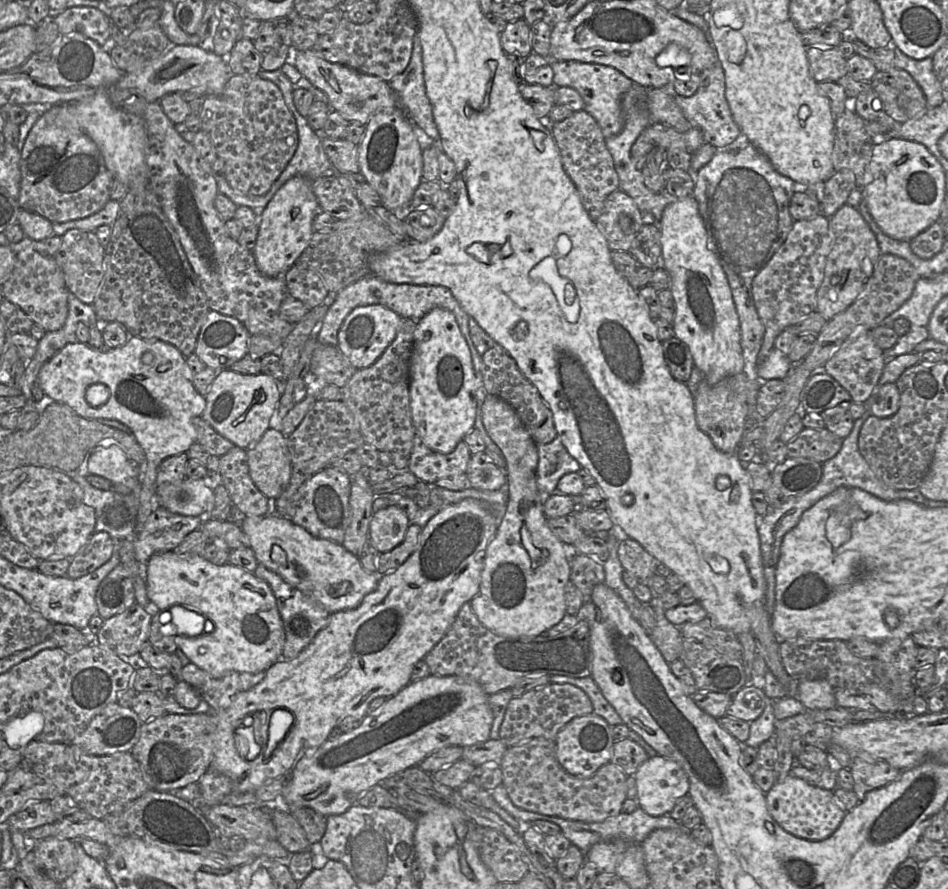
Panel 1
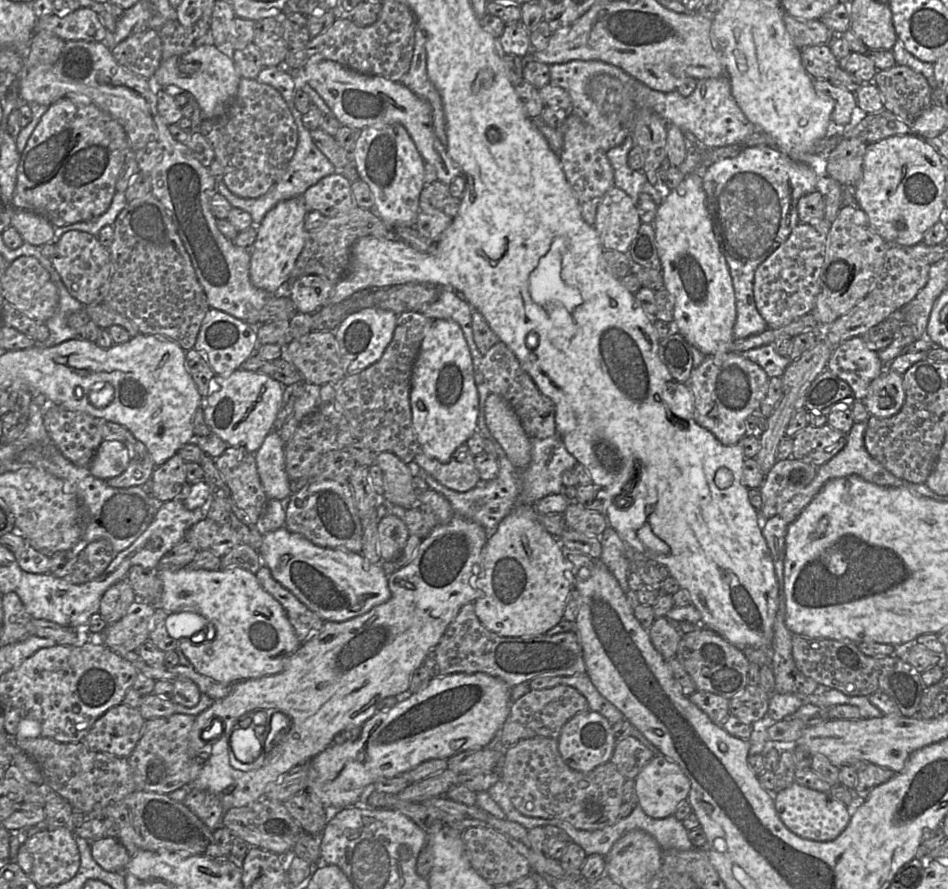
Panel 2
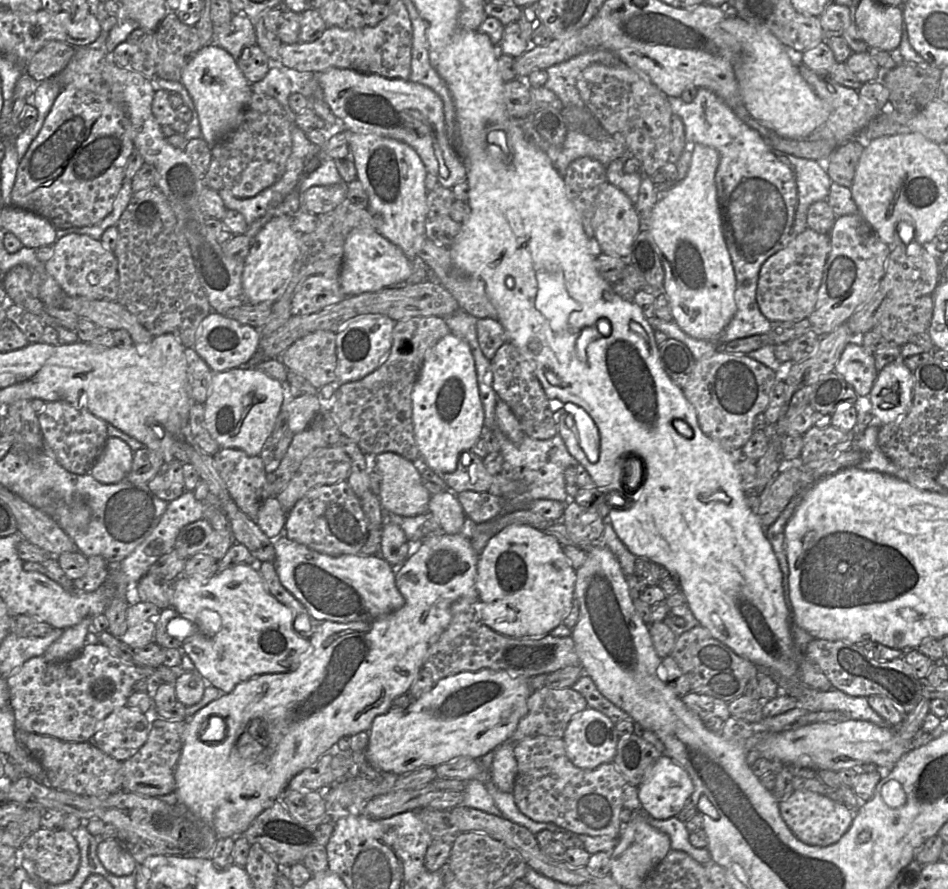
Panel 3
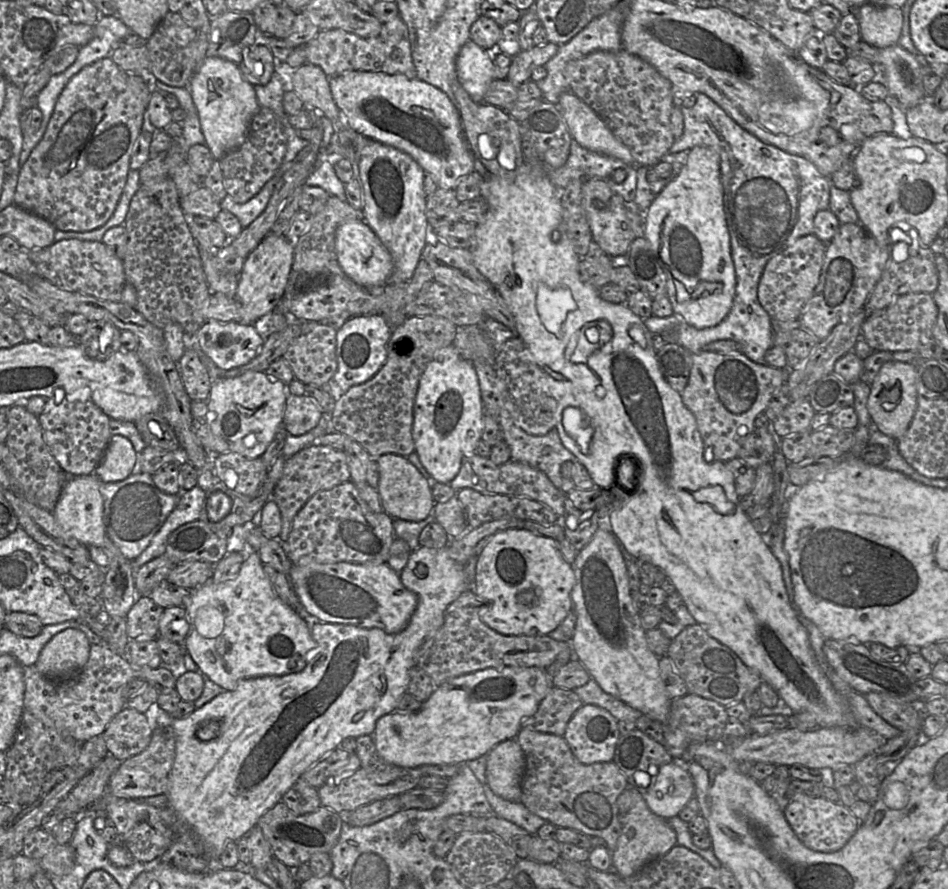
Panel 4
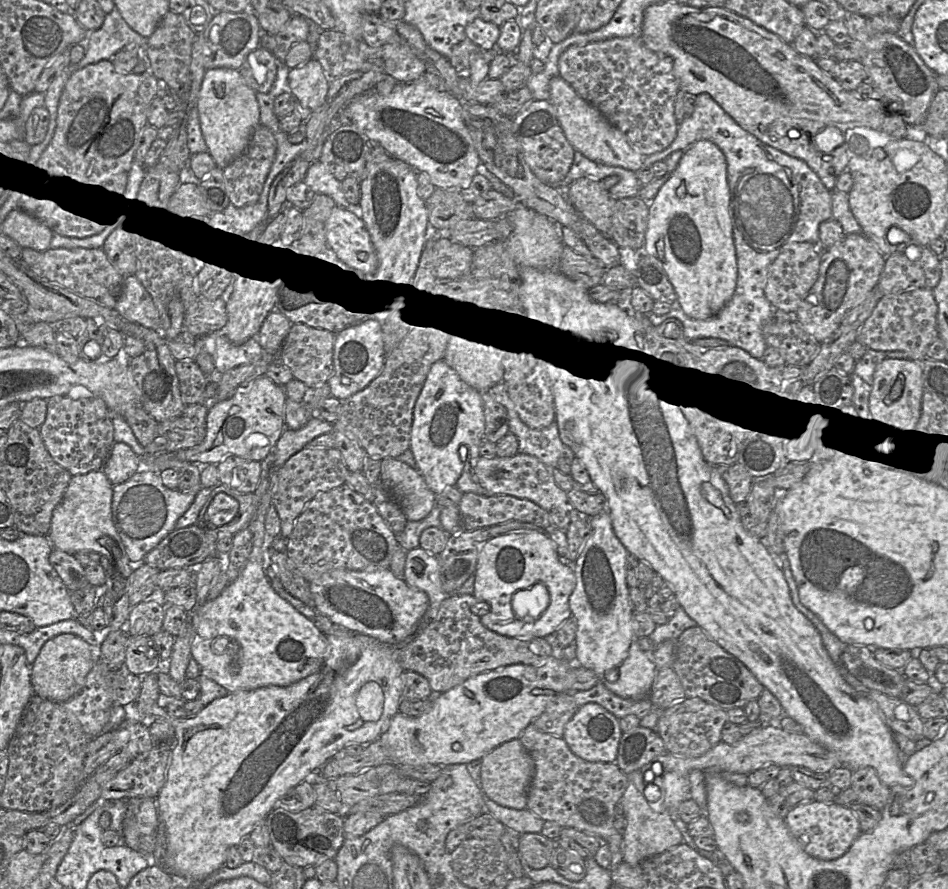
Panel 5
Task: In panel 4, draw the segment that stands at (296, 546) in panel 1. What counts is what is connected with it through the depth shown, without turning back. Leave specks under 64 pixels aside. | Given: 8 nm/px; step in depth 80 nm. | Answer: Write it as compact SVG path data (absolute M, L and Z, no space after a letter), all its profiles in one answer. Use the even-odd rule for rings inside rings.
M386 563L292 564L288 578L307 612L326 623L379 628L396 634L407 626L418 604L417 595L402 584L399 574Z

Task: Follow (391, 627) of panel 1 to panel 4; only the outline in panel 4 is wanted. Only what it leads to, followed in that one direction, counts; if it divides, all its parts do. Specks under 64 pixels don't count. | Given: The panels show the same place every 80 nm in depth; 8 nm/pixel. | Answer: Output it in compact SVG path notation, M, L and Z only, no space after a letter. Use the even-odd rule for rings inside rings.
M418 547L411 552L406 566L399 573L402 584L418 597L418 604L407 626L396 634L388 634L379 628L361 628L349 624L335 624L317 622L311 626L311 636L317 644L305 668L297 673L283 676L260 676L242 679L234 690L227 690L218 694L202 707L195 709L187 718L176 719L170 717L165 711L159 711L158 725L170 725L176 740L176 753L172 769L169 773L168 789L166 796L170 808L188 824L201 841L206 854L210 859L217 860L227 842L237 842L240 838L247 837L248 833L257 825L259 819L277 803L284 794L294 786L299 778L320 759L337 749L346 738L358 738L372 735L377 720L389 713L396 711L401 696L407 692L410 670L415 667L419 649L424 642L432 637L444 621L446 608L455 601L463 592L469 589L466 582L465 565L451 558L448 547L428 548Z

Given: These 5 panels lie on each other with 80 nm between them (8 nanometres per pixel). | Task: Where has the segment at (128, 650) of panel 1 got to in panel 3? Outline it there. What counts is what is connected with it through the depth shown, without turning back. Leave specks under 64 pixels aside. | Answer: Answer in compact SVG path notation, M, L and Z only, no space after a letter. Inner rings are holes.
M144 601L129 605L126 614L126 631L119 640L132 649L154 641L155 624L160 610L156 605Z

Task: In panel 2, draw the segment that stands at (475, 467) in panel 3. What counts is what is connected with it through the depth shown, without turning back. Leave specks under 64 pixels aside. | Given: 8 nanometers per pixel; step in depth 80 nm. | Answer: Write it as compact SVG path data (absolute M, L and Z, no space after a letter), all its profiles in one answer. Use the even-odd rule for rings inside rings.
M467 443L459 446L447 463L427 456L420 450L414 462L443 486L457 492L466 492L479 485L481 480L474 464L475 456Z

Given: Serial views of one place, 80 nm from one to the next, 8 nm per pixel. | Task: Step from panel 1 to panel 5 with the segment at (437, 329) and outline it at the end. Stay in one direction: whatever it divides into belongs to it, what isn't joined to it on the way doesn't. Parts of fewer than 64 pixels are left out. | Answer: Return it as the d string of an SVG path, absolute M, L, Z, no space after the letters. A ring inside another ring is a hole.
M445 359L435 362L430 368L414 407L410 440L410 449L418 465L419 473L434 494L441 493L447 487L456 486L463 472L465 461L469 461L474 468L481 457L480 447L485 442L484 430L485 419L480 392L463 381Z

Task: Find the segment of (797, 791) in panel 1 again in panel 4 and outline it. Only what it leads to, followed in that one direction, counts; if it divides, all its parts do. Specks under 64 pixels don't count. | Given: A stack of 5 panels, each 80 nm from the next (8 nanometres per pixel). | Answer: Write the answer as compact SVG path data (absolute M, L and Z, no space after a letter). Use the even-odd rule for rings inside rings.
M793 795L783 810L784 816L798 839L809 849L818 852L835 852L843 848L859 828L860 821L840 802L821 796Z

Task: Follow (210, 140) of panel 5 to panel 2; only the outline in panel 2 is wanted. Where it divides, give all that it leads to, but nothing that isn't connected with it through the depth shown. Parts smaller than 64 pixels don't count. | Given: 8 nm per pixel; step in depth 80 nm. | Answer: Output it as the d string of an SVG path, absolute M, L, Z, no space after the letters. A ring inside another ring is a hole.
M211 41L181 56L162 61L149 79L155 88L176 87L190 93L198 103L203 119L222 116L237 92L241 76L229 51L221 51Z

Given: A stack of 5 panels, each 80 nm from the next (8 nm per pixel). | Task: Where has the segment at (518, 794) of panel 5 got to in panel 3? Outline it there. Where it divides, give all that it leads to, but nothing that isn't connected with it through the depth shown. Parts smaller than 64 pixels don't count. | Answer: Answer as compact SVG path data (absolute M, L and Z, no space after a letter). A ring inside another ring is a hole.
M507 742L494 750L490 767L491 780L500 791L505 793L513 793L518 771L514 744Z

